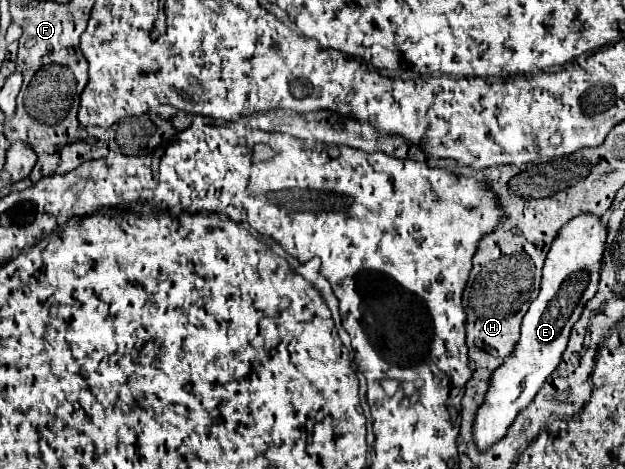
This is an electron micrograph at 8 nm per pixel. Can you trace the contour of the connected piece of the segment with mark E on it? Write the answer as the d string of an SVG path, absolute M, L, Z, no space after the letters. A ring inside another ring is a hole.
M581 214L567 222L561 228L559 236L553 240L543 266L541 292L531 302L523 318L521 338L513 346L511 354L503 360L503 364L491 372L485 400L473 418L473 442L479 452L487 452L507 434L517 414L531 404L533 396L541 390L547 376L551 376L551 372L561 362L561 354L567 348L573 324L581 316L585 302L591 300L597 290L605 236L607 228L599 218Z

